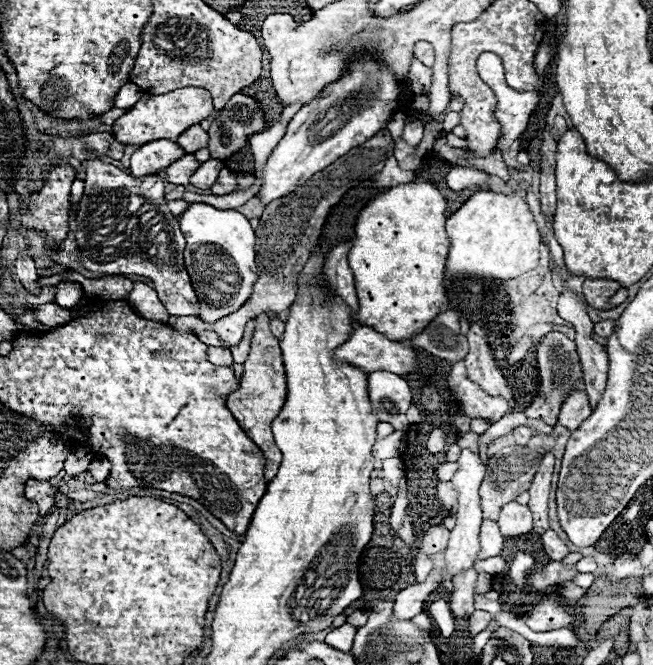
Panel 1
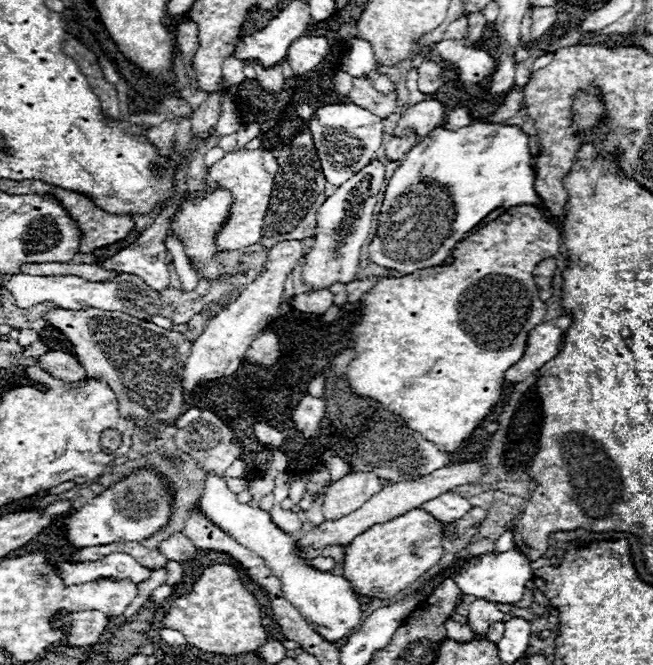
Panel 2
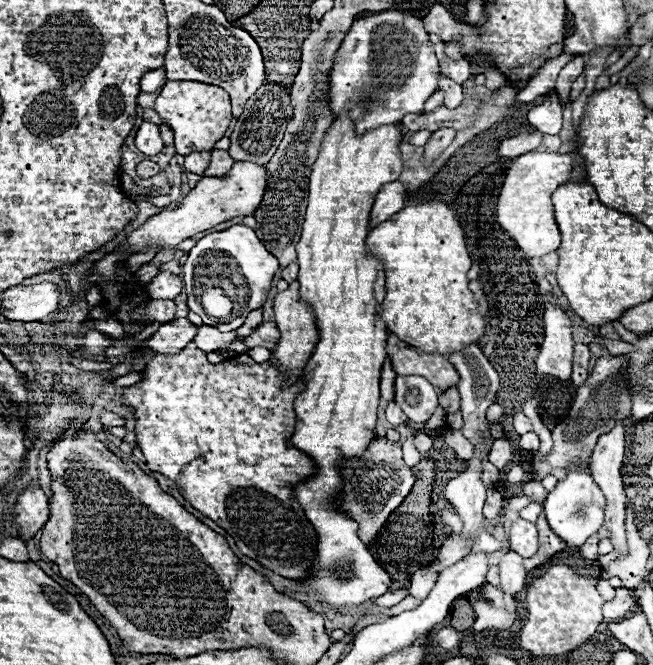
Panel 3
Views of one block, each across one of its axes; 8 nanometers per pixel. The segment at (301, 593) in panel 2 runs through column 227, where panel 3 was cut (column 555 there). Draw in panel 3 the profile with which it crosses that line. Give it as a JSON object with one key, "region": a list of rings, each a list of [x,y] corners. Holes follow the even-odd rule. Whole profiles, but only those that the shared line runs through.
{"region":[[[574,464],[566,468],[566,478],[558,480],[556,488],[548,492],[546,502],[544,502],[544,512],[548,518],[550,528],[566,540],[568,546],[582,546],[592,534],[596,534],[604,522],[604,508],[606,508],[606,498],[602,490],[598,488],[596,482],[592,482],[592,474],[588,468],[580,470]]]}

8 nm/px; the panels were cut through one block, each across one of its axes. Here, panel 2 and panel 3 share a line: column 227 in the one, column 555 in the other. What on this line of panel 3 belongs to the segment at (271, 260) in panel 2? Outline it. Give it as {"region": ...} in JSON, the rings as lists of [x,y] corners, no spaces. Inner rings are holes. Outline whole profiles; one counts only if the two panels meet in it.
{"region":[[[546,304],[546,310],[544,310],[544,342],[542,342],[540,354],[536,358],[538,379],[541,378],[540,376],[550,374],[550,376],[556,376],[560,380],[570,380],[572,360],[574,360],[574,346],[576,346],[576,342],[572,338],[572,320],[558,306]]]}

